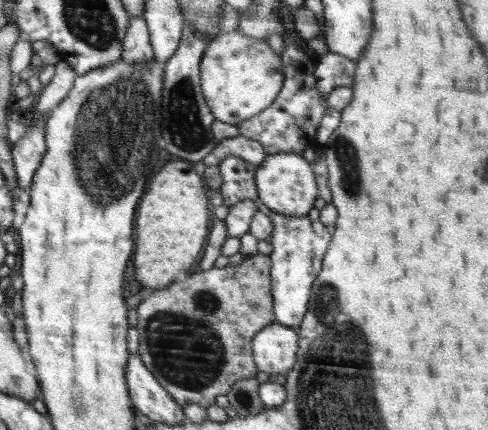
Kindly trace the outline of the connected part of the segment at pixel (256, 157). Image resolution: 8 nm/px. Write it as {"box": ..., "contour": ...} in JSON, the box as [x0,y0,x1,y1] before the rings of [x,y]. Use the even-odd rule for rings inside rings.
{"box":[201,134,267,168],"contour":[[[239,134],[235,137],[225,138],[217,142],[217,146],[203,158],[201,165],[207,164],[207,166],[211,166],[213,163],[218,163],[220,160],[225,159],[228,154],[244,158],[247,162],[257,166],[257,168],[261,166],[267,156],[263,145]]]}

